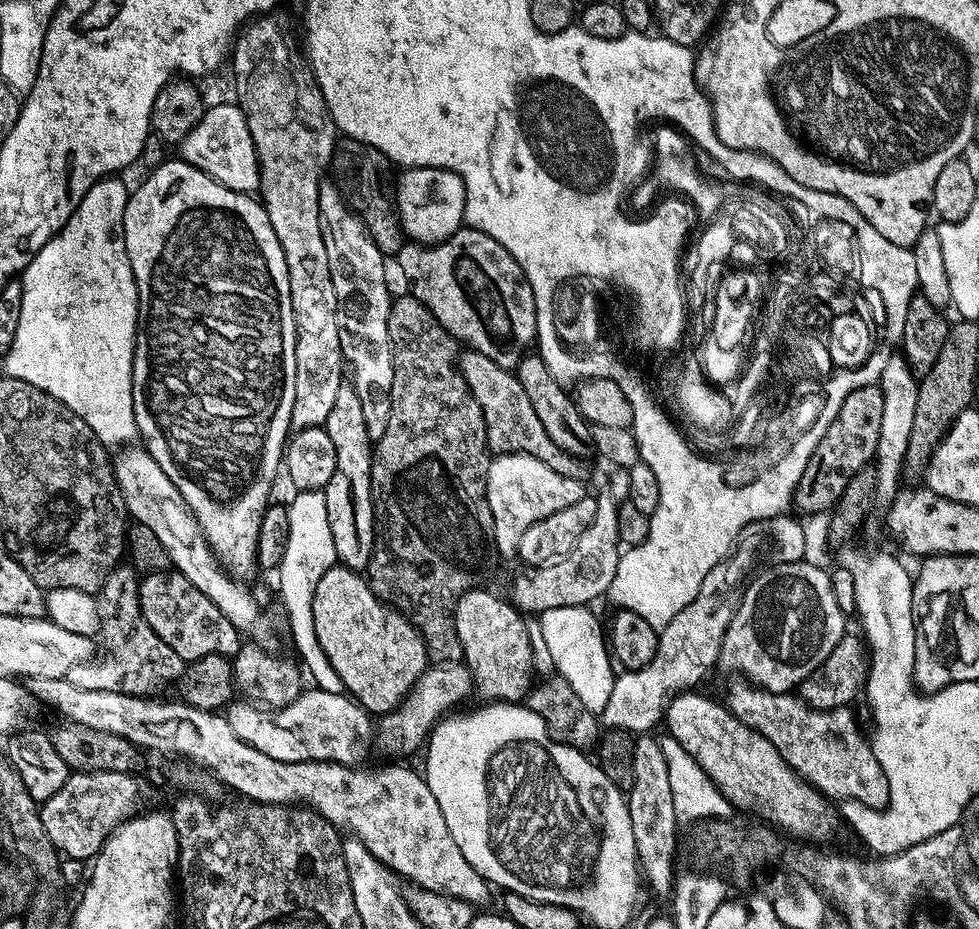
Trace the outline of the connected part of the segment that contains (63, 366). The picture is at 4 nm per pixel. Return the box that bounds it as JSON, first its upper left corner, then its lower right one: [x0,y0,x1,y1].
[2,178,138,446]

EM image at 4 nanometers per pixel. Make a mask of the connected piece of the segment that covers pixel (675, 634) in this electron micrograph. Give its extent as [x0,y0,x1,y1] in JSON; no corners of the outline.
[602,514,808,734]

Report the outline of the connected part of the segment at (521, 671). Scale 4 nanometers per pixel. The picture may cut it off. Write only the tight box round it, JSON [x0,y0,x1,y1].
[456,587,534,702]

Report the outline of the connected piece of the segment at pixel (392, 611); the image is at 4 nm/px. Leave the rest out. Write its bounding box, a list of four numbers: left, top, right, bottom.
[314,566,430,714]

